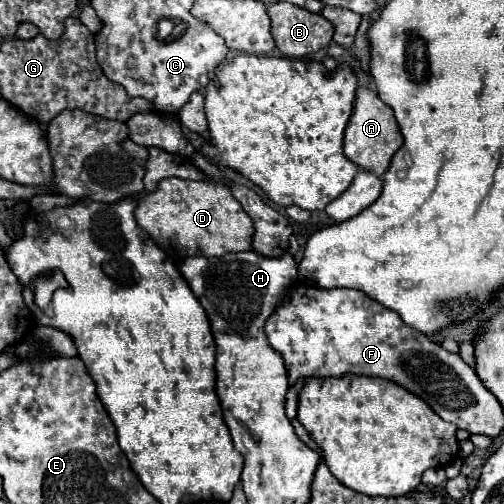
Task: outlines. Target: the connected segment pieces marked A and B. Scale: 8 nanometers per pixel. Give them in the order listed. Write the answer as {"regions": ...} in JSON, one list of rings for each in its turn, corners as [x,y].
{"regions":[[[[360,88],[358,96],[356,96],[354,114],[352,114],[352,118],[346,126],[346,132],[344,132],[344,148],[342,148],[344,156],[350,162],[354,162],[360,170],[382,176],[388,170],[390,160],[400,146],[402,146],[402,134],[400,134],[394,114],[392,114],[392,108],[386,106],[378,98],[376,92],[368,90],[368,88]]],[[[274,2],[274,4],[268,6],[268,16],[272,20],[272,36],[274,36],[274,42],[276,42],[278,50],[282,52],[282,56],[302,58],[302,56],[308,56],[312,52],[318,52],[318,50],[326,48],[332,42],[334,26],[326,18],[322,18],[322,14],[308,12],[308,10],[300,8],[300,6],[294,6],[294,4]]]]}

